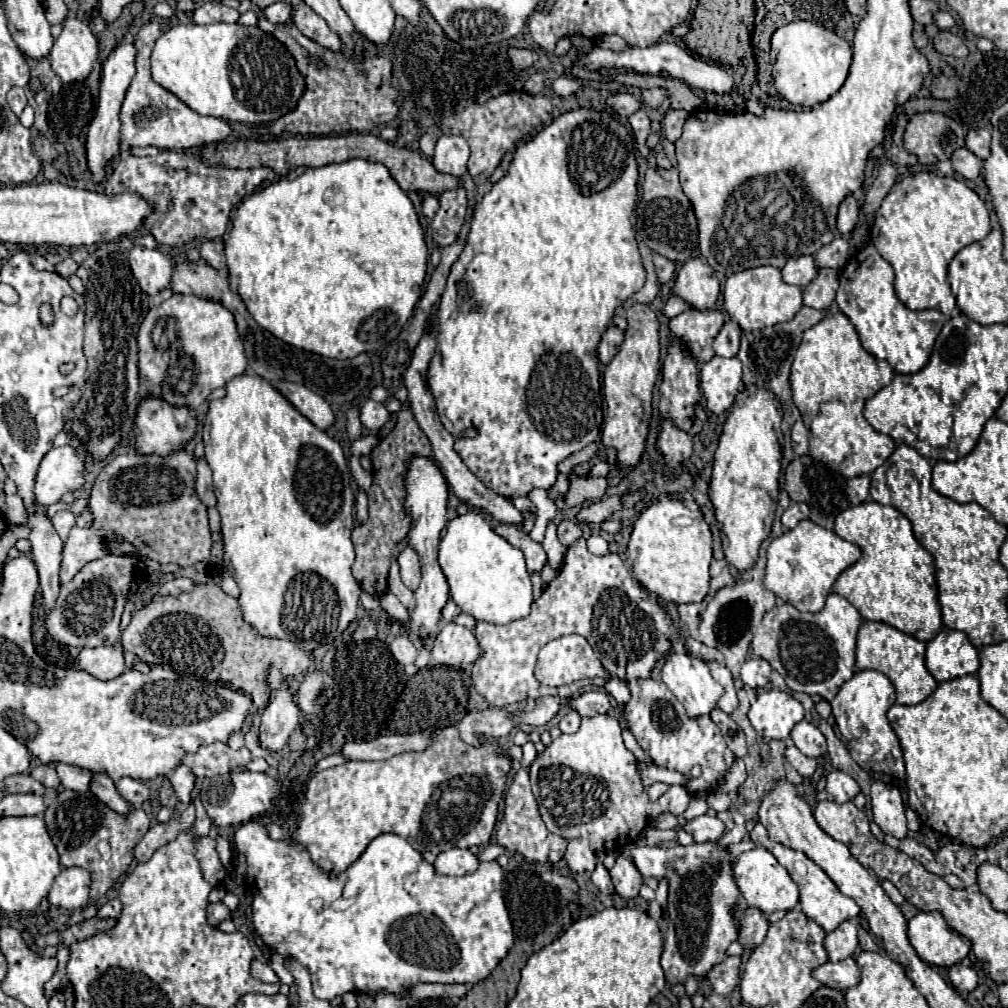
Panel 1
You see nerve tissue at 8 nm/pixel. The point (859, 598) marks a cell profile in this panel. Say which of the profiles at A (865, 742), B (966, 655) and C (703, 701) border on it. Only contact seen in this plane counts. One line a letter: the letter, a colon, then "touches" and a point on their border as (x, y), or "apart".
A: apart
B: touches (935, 634)
C: apart

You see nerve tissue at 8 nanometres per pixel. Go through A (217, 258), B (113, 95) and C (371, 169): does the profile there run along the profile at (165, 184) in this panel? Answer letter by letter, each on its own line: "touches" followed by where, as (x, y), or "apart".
A: touches (211, 238)
B: touches (113, 158)
C: touches (242, 201)

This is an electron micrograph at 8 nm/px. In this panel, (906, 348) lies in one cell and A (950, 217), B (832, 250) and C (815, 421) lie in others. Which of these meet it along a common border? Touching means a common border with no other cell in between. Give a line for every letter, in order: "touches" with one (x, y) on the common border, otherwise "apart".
A: touches (895, 290)
B: touches (846, 264)
C: touches (860, 340)

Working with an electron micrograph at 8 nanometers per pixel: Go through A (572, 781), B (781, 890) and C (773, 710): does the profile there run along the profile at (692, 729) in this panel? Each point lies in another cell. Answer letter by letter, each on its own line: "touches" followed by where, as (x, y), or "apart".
A: touches (687, 791)
B: apart
C: apart

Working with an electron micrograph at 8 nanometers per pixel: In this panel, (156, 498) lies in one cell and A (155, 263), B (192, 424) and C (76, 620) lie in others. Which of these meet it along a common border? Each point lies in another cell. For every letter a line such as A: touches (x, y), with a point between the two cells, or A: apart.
A: apart
B: touches (159, 454)
C: touches (83, 566)

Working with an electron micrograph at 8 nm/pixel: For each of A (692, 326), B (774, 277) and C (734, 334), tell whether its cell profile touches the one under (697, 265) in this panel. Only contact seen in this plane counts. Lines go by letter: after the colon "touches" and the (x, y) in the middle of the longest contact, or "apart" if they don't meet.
A: touches (703, 309)
B: touches (721, 289)
C: apart

